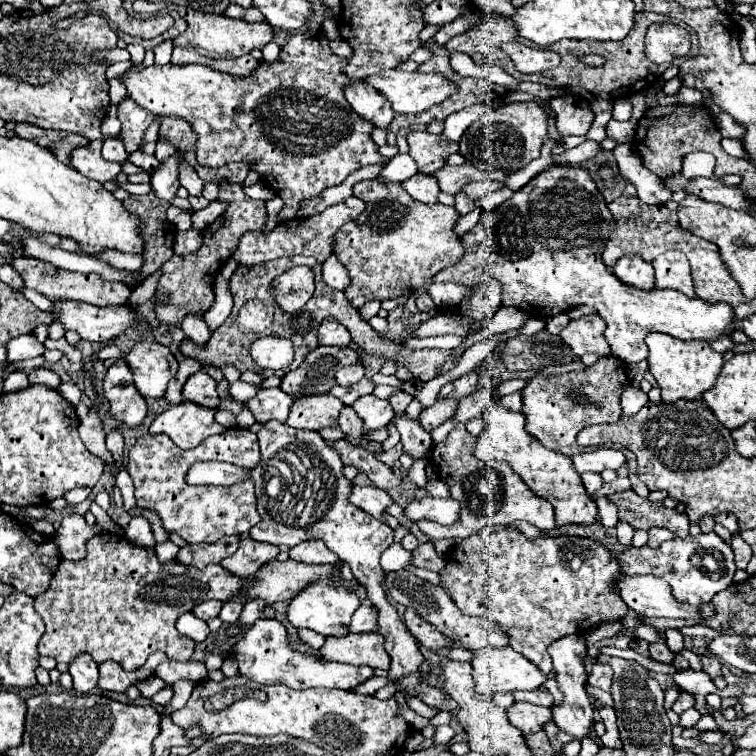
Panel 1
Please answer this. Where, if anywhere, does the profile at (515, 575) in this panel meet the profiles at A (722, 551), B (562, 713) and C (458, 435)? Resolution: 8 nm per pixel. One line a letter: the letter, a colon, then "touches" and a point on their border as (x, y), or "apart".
A: touches (620, 564)
B: touches (553, 642)
C: touches (487, 526)

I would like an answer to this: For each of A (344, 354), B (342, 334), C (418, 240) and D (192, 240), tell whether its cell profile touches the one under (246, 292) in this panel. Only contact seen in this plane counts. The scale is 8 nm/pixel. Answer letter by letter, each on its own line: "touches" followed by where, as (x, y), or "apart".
A: touches (302, 361)
B: touches (342, 324)
C: touches (350, 302)
D: apart

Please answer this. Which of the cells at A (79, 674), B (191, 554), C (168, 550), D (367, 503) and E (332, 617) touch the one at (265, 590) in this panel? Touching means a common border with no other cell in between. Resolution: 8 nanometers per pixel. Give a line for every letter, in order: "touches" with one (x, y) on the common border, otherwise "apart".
A: touches (84, 653)
B: touches (196, 567)
C: touches (162, 561)
D: apart
E: touches (324, 581)

